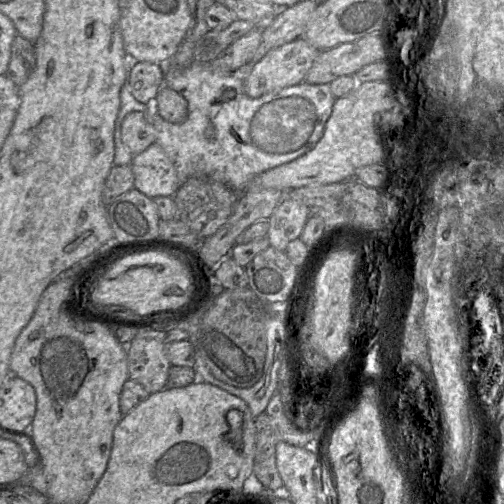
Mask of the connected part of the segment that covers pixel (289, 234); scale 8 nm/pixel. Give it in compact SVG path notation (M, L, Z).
M284 197L269 218L267 238L270 246L285 251L292 240L299 238L310 215L309 207Z

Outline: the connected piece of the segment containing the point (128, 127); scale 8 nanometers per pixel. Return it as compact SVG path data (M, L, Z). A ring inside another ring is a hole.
M133 111L122 121L121 138L132 154L136 155L156 142L156 130L143 112Z

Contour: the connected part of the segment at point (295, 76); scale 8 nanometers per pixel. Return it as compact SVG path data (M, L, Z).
M303 37L269 51L258 62L252 62L244 74L245 93L251 98L258 98L269 92L280 91L285 87L303 82L318 53L319 50Z

